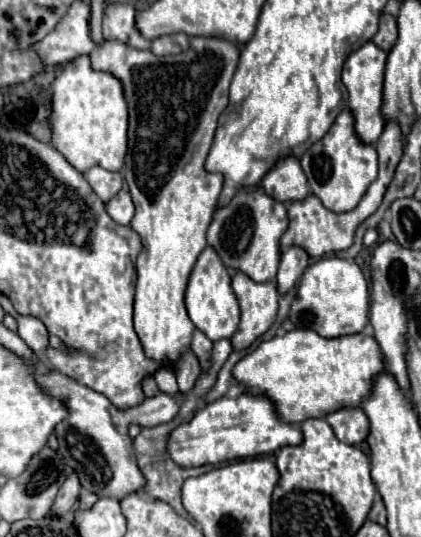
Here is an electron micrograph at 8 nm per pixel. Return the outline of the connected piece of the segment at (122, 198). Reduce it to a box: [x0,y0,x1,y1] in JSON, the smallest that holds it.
[106,186,134,224]

